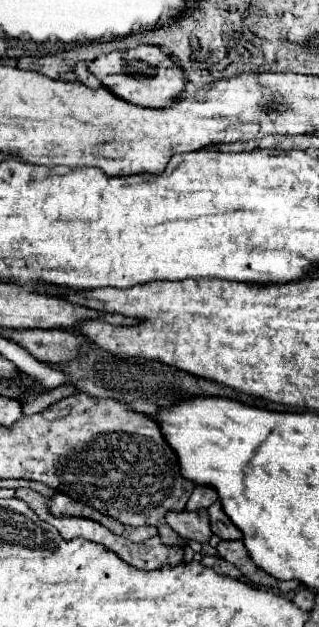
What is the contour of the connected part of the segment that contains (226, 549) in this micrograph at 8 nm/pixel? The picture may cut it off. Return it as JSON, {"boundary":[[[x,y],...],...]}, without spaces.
{"boundary":[[[222,540],[216,550],[218,550],[218,556],[220,556],[220,558],[224,558],[226,562],[232,562],[232,564],[242,572],[242,576],[248,578],[248,580],[254,582],[254,584],[268,586],[268,588],[276,588],[276,590],[280,590],[280,592],[290,592],[290,590],[294,590],[294,588],[300,584],[300,582],[296,582],[296,580],[288,580],[288,582],[278,580],[278,578],[266,574],[264,570],[256,568],[256,566],[250,562],[250,558],[248,558],[248,552],[246,552],[242,540]]]}

